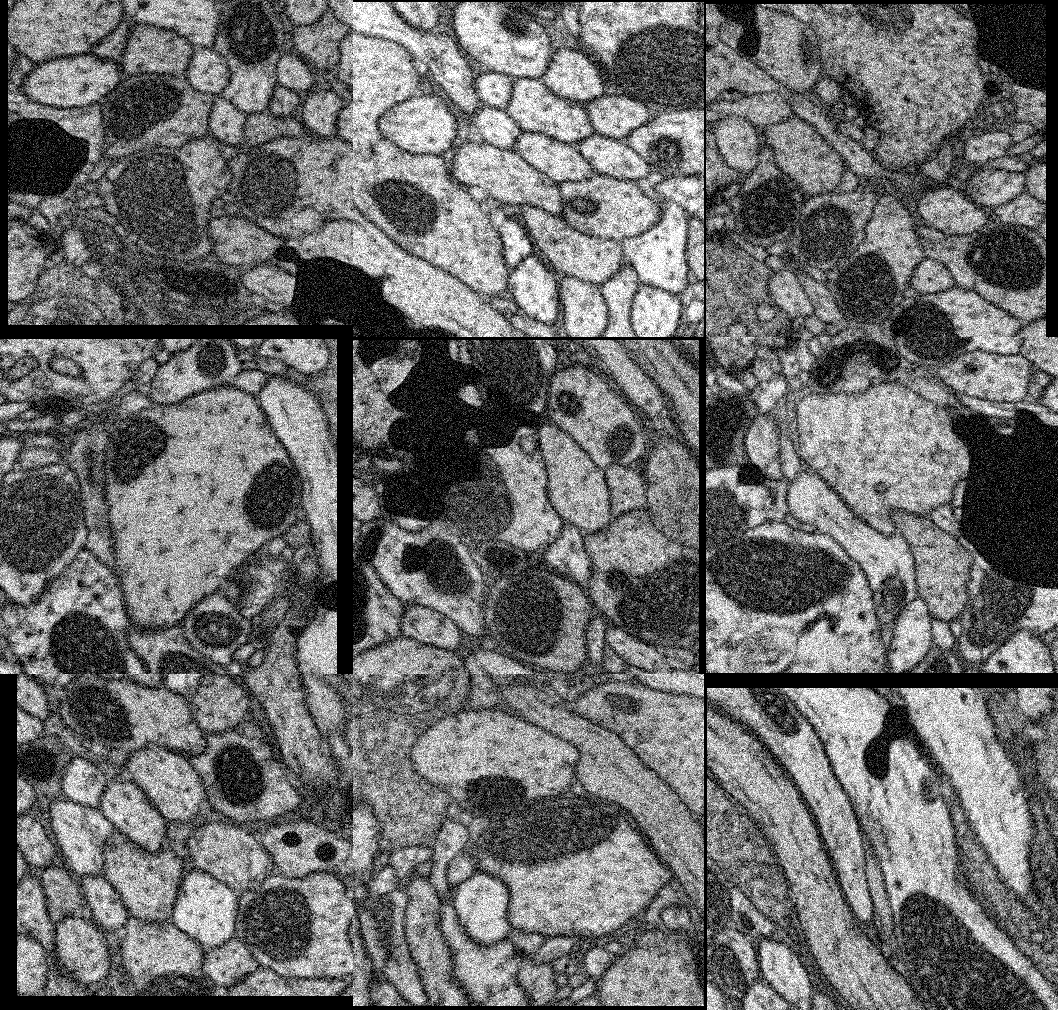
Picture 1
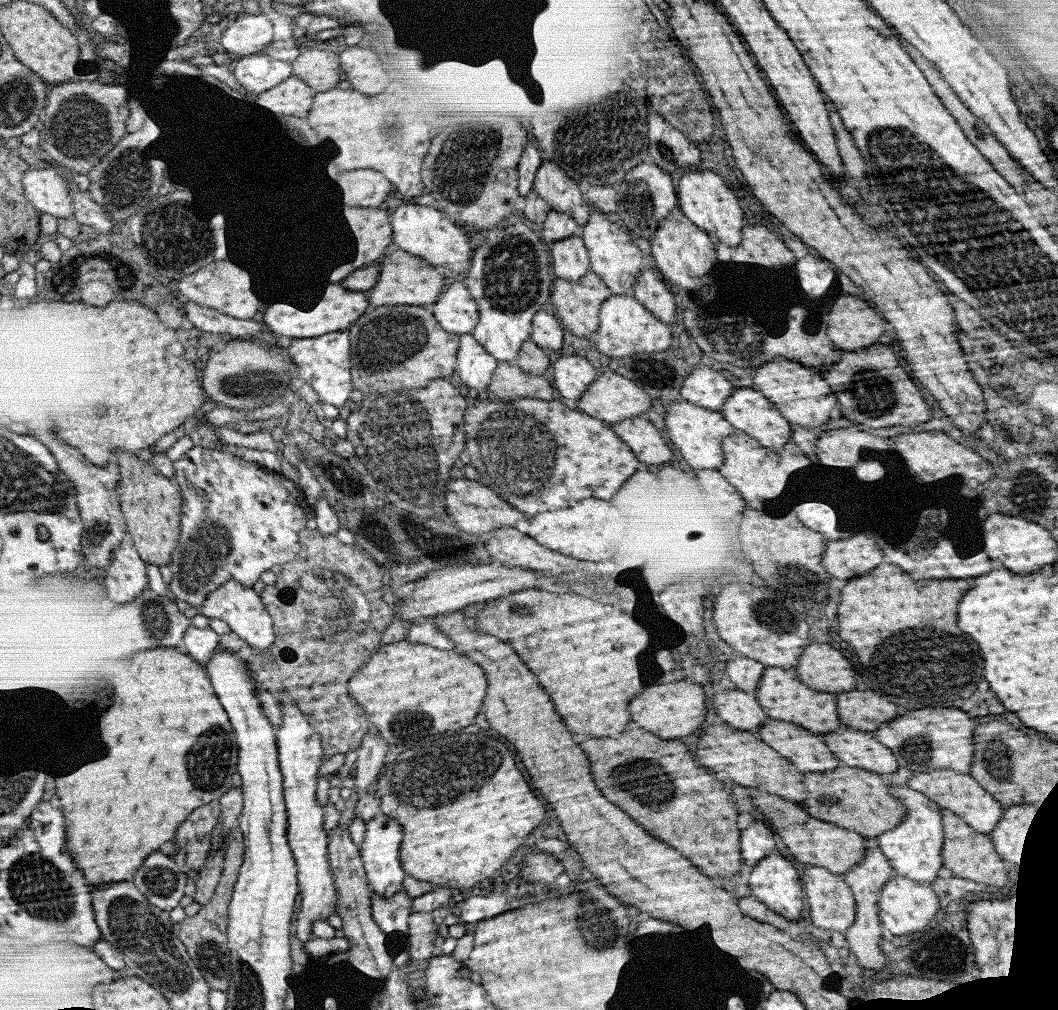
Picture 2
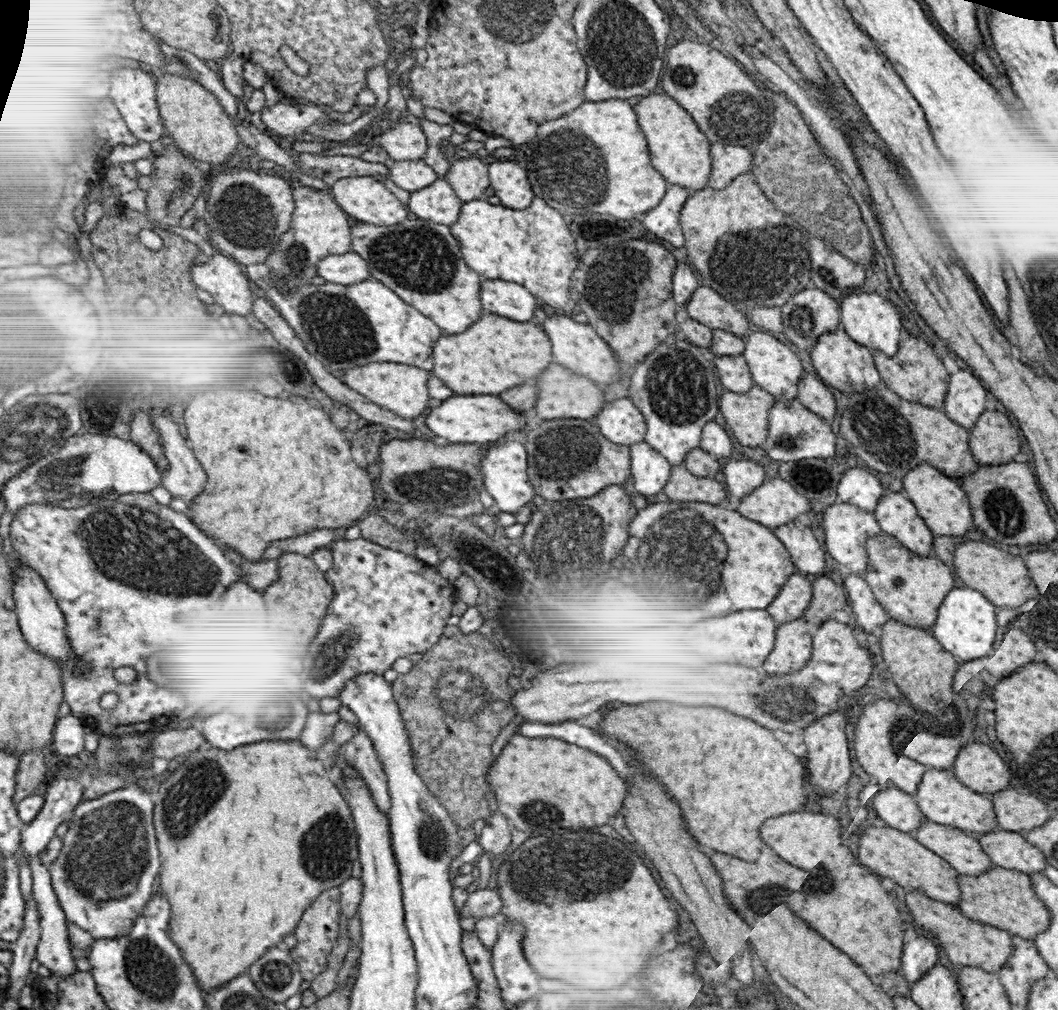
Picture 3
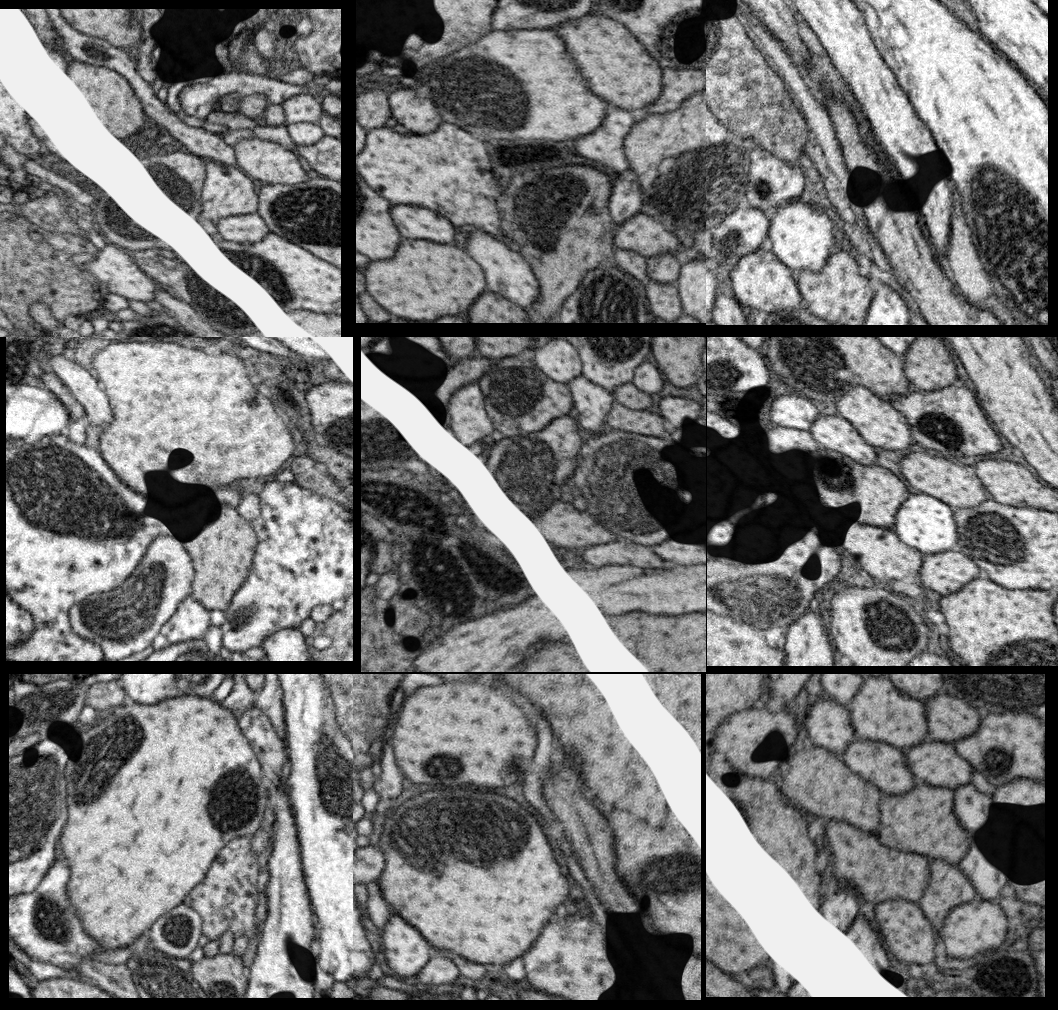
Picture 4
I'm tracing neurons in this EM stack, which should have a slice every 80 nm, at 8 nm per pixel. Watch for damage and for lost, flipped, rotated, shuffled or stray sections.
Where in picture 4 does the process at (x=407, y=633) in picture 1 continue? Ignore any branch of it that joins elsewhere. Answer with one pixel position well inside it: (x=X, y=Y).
(x=417, y=222)

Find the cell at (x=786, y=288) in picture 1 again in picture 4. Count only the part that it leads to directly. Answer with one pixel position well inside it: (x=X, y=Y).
(x=115, y=267)

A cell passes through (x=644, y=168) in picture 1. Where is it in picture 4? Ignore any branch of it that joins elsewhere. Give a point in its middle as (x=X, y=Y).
(x=933, y=763)

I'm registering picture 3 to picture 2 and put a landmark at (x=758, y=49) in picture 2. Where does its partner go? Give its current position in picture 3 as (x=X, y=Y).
(x=928, y=182)

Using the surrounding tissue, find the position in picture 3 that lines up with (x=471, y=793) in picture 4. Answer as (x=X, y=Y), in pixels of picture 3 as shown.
(x=572, y=834)

